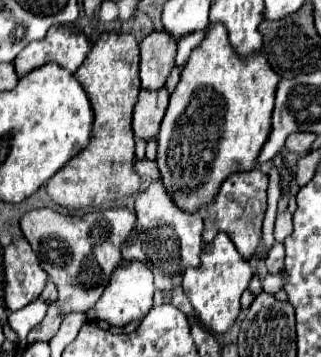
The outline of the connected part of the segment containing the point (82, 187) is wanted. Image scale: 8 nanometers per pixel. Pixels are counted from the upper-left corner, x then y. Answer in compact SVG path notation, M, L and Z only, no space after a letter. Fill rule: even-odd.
M102 33L92 45L86 61L74 73L74 77L84 87L92 109L94 127L90 143L74 159L70 159L54 177L46 183L48 195L66 209L80 209L90 205L114 203L128 195L138 193L140 179L134 171L134 131L130 127L130 115L140 93L138 77L140 51L138 41L132 33Z

